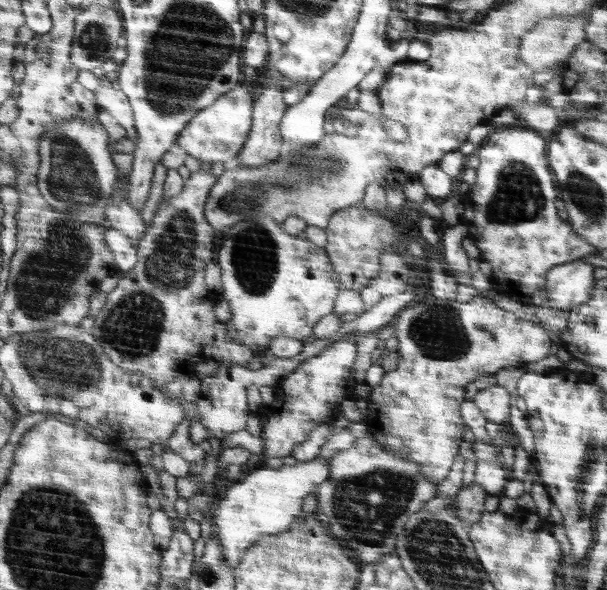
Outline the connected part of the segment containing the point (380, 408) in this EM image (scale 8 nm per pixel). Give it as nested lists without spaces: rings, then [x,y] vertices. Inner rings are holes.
[[[482,294],[469,302],[427,298],[423,303],[415,303],[399,311],[393,325],[394,336],[399,340],[398,367],[386,372],[379,386],[368,396],[366,422],[370,426],[369,436],[397,457],[413,460],[427,480],[438,484],[449,474],[453,458],[460,454],[459,444],[463,440],[465,421],[459,414],[459,406],[465,400],[465,386],[485,374],[485,368],[493,368],[493,372],[497,372],[501,368],[517,367],[545,358],[549,355],[552,341],[538,323],[517,318]]]

